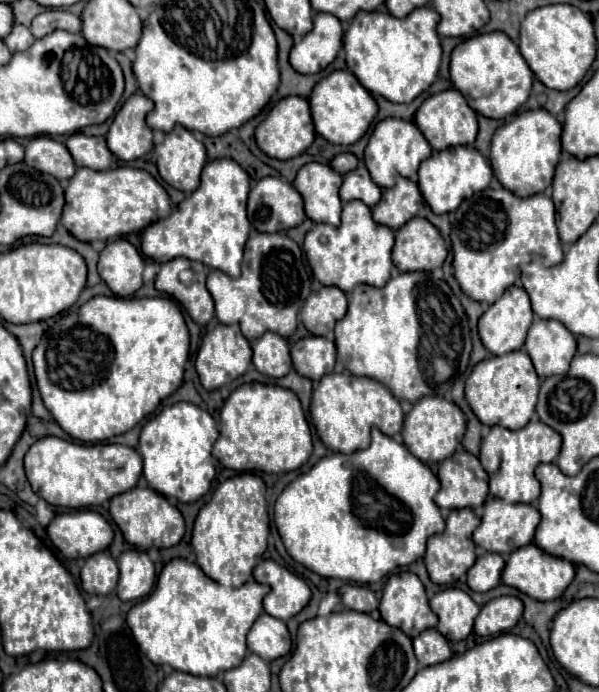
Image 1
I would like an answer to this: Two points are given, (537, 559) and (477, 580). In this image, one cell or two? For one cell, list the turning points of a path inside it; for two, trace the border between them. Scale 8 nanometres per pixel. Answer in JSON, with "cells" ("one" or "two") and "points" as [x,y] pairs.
{"cells":"two","points":[[501,583],[502,572],[505,568],[506,556]]}

